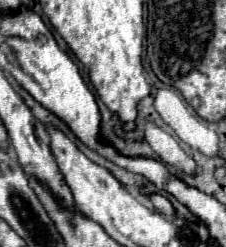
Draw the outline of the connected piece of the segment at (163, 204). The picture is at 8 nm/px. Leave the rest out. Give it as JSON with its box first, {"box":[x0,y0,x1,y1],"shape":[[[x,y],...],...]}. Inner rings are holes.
{"box":[150,195,174,217],"shape":[[[150,195],[150,201],[154,203],[154,207],[156,207],[162,215],[174,217],[174,207],[172,207],[172,203],[170,203],[166,197],[162,197],[162,195]]]}

